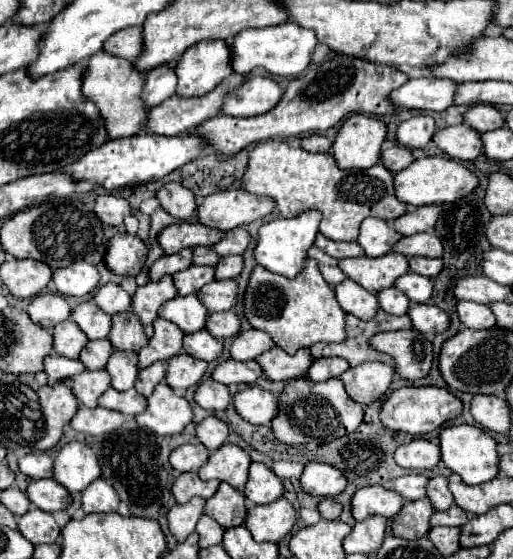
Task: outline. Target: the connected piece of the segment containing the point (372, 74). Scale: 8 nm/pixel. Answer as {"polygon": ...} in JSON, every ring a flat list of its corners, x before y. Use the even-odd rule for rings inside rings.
{"polygon":[[336,54,318,68,312,68,306,74,290,80,282,96,282,102,274,110,252,118,234,118,234,116,210,118,210,122,198,126,198,132,204,132,210,138,210,144,214,144,220,154,232,156,250,142,300,136,310,130,326,130,342,122,352,112,362,114,370,112,374,116,398,114,402,108,390,102,390,90,396,90,406,82,408,76,398,68,380,66,346,54]]}

